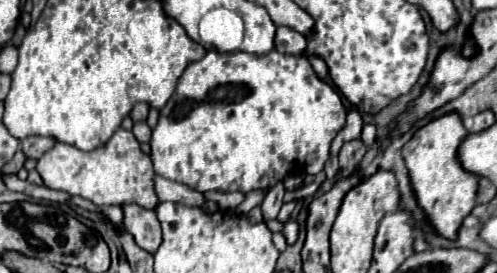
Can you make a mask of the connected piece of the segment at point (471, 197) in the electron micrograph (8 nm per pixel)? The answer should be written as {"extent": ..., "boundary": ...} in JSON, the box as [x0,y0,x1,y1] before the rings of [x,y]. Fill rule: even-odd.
{"extent":[402,112,478,240],"boundary":[[[450,112],[420,128],[414,134],[414,138],[402,148],[402,156],[410,172],[410,184],[412,184],[416,202],[426,216],[426,222],[434,228],[438,236],[448,240],[456,240],[464,218],[476,206],[478,178],[466,172],[456,160],[456,150],[464,140],[464,136],[466,136],[466,130],[460,116],[456,112]]]}

